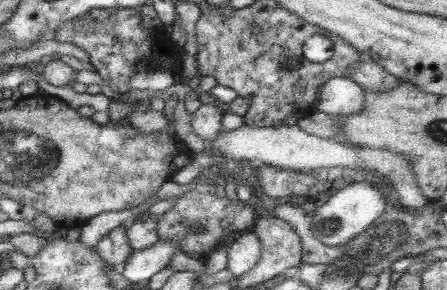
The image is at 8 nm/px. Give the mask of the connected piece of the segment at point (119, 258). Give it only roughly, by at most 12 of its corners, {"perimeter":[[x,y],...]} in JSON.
{"perimeter":[[126,226],[110,229],[96,243],[95,255],[115,268],[132,253]]}

